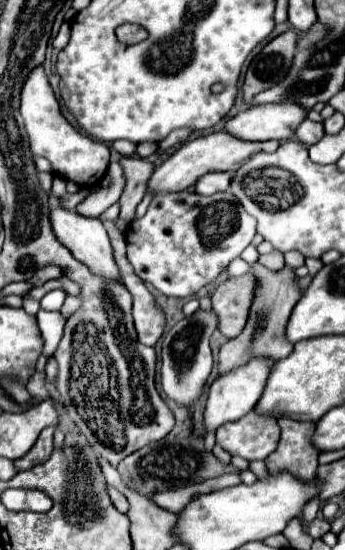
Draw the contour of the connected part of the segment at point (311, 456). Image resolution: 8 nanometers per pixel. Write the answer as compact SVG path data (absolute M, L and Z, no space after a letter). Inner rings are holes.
M278 418L282 428L282 438L276 448L266 458L266 466L270 472L288 470L302 480L312 480L318 468L318 454L320 450L312 446L312 434L316 430L316 422L296 422L288 418Z

